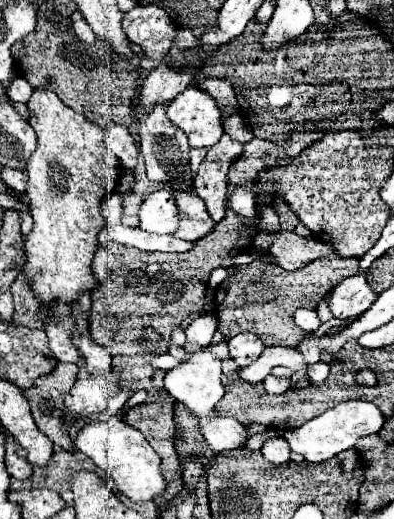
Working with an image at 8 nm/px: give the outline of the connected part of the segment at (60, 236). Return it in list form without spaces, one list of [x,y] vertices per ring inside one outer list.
[[[35,89],[29,103],[29,125],[37,133],[37,149],[27,159],[27,197],[31,217],[35,221],[33,231],[25,237],[25,255],[27,265],[23,273],[27,275],[29,287],[39,301],[55,301],[63,299],[73,303],[81,291],[93,291],[95,279],[91,273],[91,261],[99,247],[99,233],[103,229],[103,201],[109,193],[113,193],[119,185],[119,179],[125,173],[119,157],[107,149],[105,133],[101,127],[89,123],[83,115],[75,113],[71,107],[63,105],[61,99],[47,91]]]

